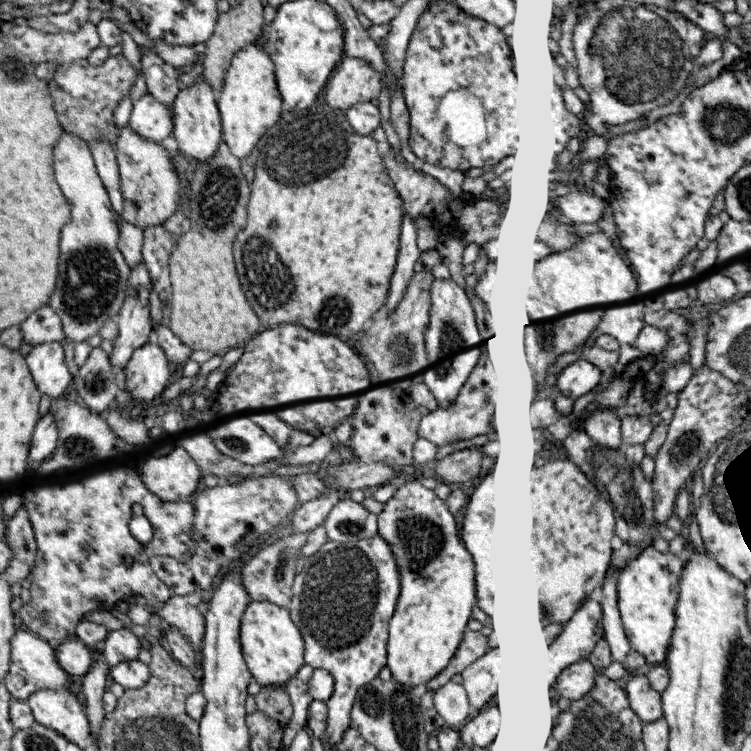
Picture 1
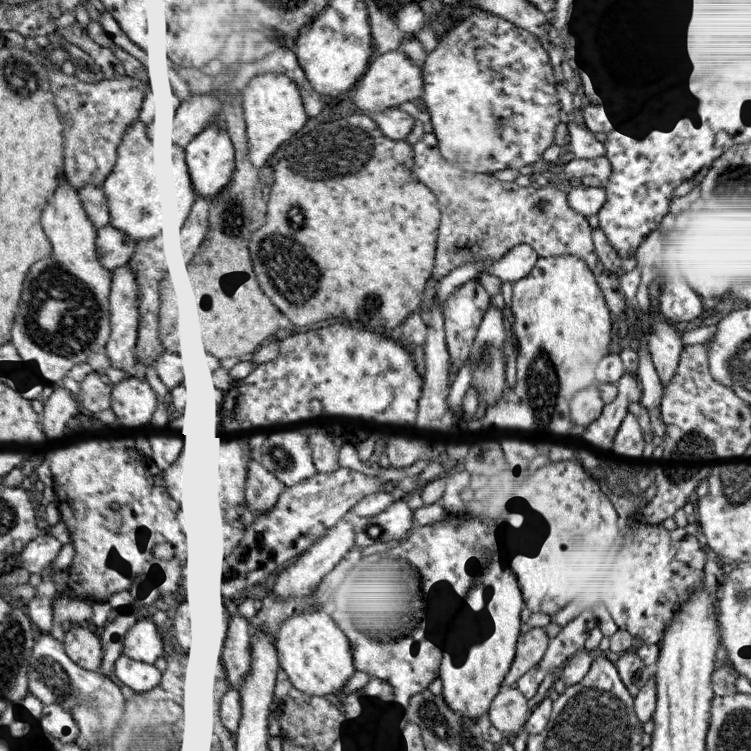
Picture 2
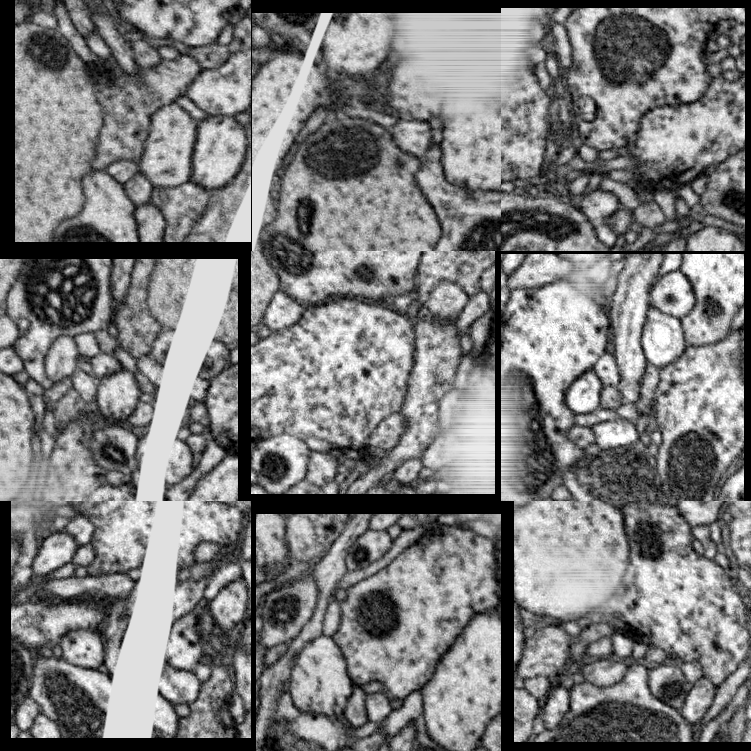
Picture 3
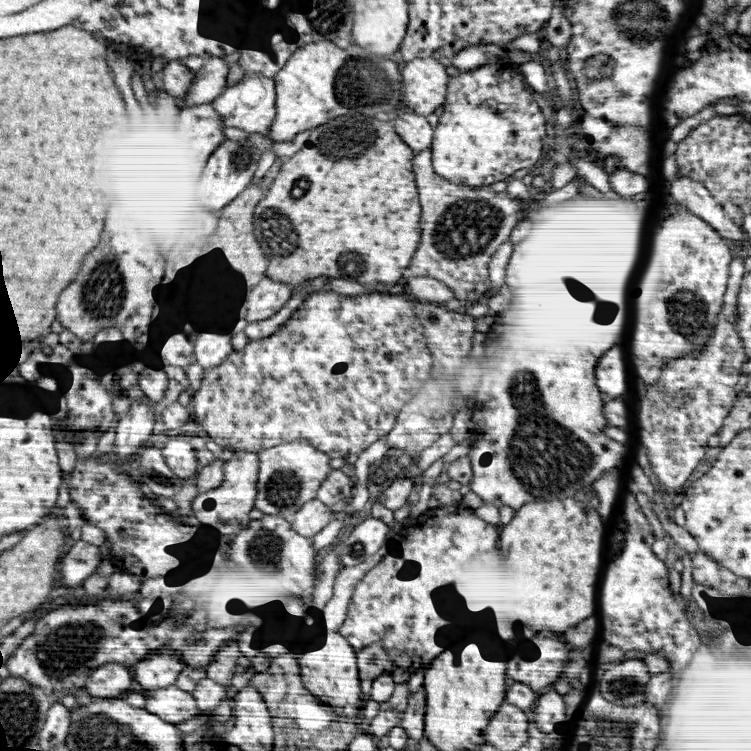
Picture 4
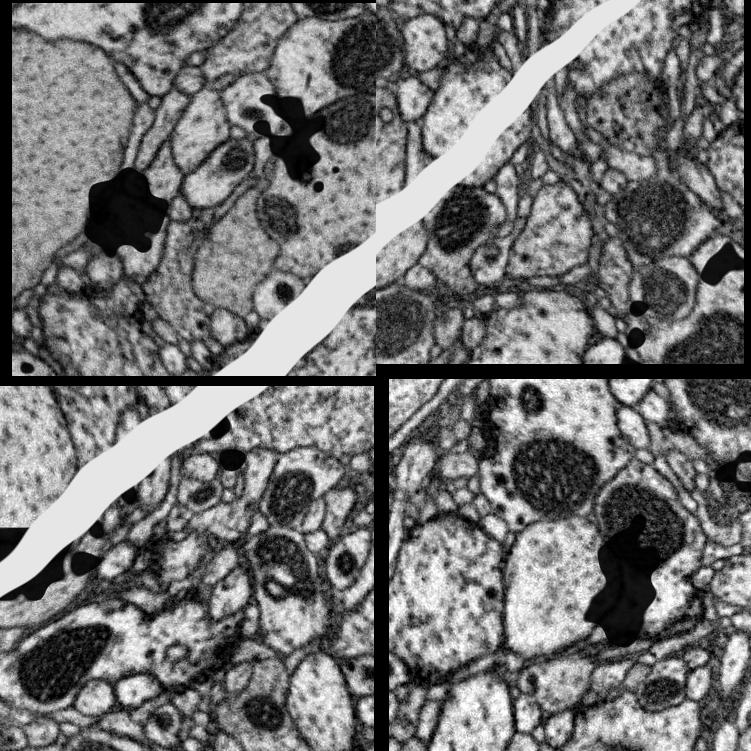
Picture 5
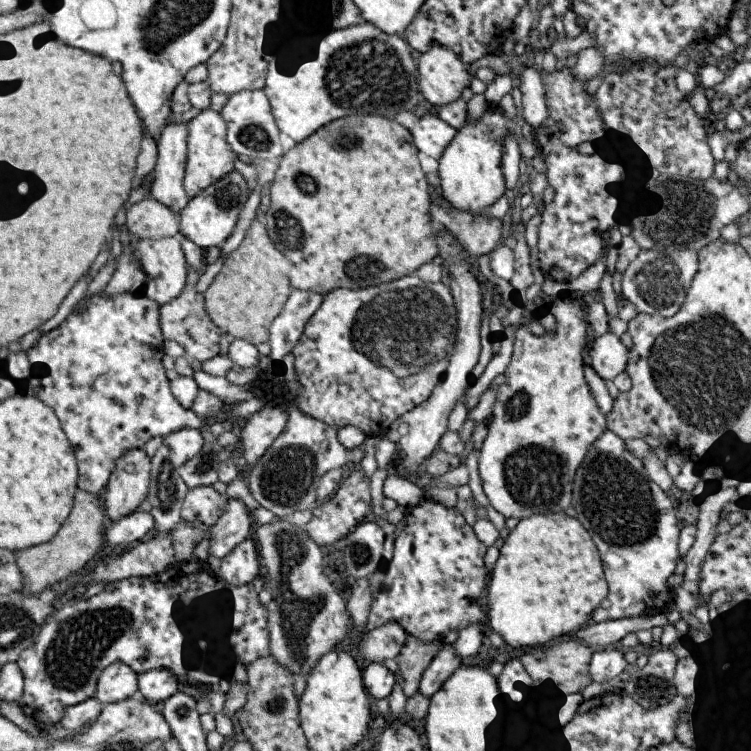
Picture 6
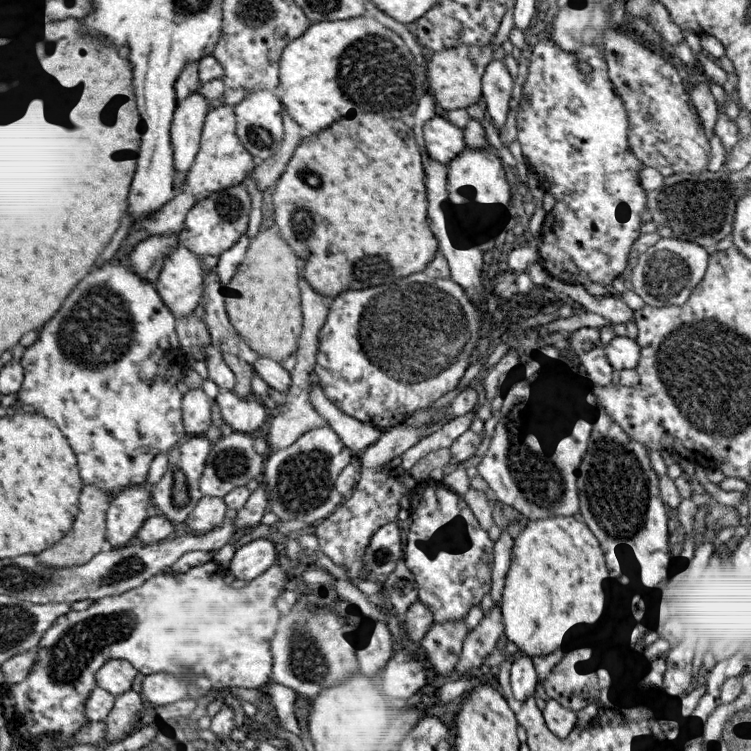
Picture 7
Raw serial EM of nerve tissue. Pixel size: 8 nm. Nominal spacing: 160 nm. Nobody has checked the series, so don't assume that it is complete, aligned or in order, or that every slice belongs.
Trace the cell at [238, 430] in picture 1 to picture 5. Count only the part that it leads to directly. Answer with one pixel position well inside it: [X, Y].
[298, 477]

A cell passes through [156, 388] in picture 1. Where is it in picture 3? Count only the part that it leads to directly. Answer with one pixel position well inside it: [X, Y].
[117, 395]

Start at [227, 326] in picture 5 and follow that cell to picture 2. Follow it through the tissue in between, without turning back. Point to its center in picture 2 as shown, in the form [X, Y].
[172, 368]

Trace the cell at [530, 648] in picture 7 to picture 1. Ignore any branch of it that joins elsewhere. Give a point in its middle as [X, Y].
[560, 535]

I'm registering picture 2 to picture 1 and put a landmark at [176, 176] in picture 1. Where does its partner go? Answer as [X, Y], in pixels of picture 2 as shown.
[186, 188]

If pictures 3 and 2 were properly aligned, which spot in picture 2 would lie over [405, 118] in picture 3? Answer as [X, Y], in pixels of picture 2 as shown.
[395, 112]

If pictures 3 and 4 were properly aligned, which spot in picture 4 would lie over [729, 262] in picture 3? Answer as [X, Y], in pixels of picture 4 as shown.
[700, 245]

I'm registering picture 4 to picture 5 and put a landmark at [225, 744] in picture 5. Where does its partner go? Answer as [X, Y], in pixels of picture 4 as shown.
[256, 734]

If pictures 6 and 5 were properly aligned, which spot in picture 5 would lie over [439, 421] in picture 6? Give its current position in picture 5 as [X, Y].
[450, 419]

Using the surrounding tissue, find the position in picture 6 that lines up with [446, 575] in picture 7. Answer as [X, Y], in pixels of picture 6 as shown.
[435, 577]

